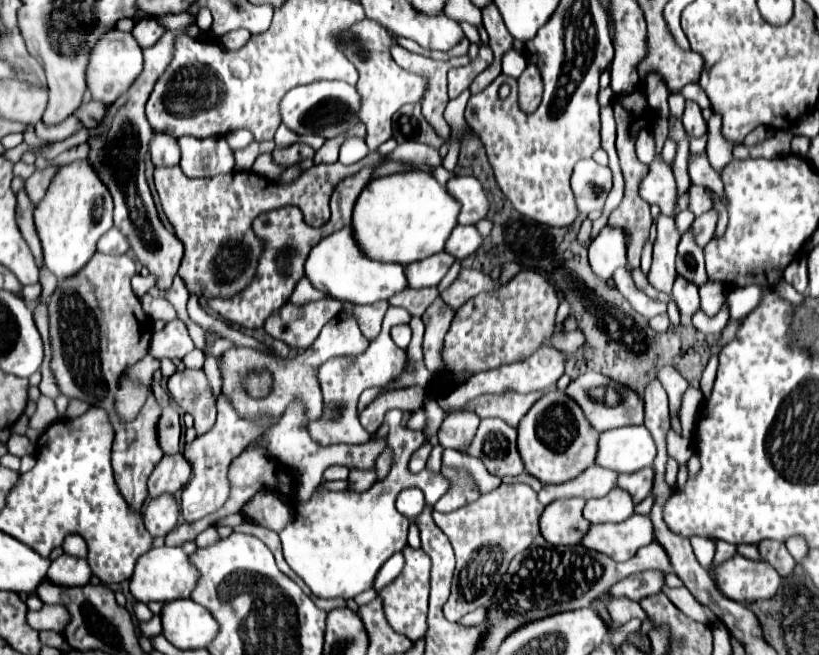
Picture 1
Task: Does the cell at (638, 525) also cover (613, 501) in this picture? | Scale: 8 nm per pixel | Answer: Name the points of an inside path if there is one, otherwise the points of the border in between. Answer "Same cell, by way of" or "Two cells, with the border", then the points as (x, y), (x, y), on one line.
Two cells, with the border (590, 525), (603, 523), (621, 523), (621, 521), (629, 519), (629, 517), (634, 514)

